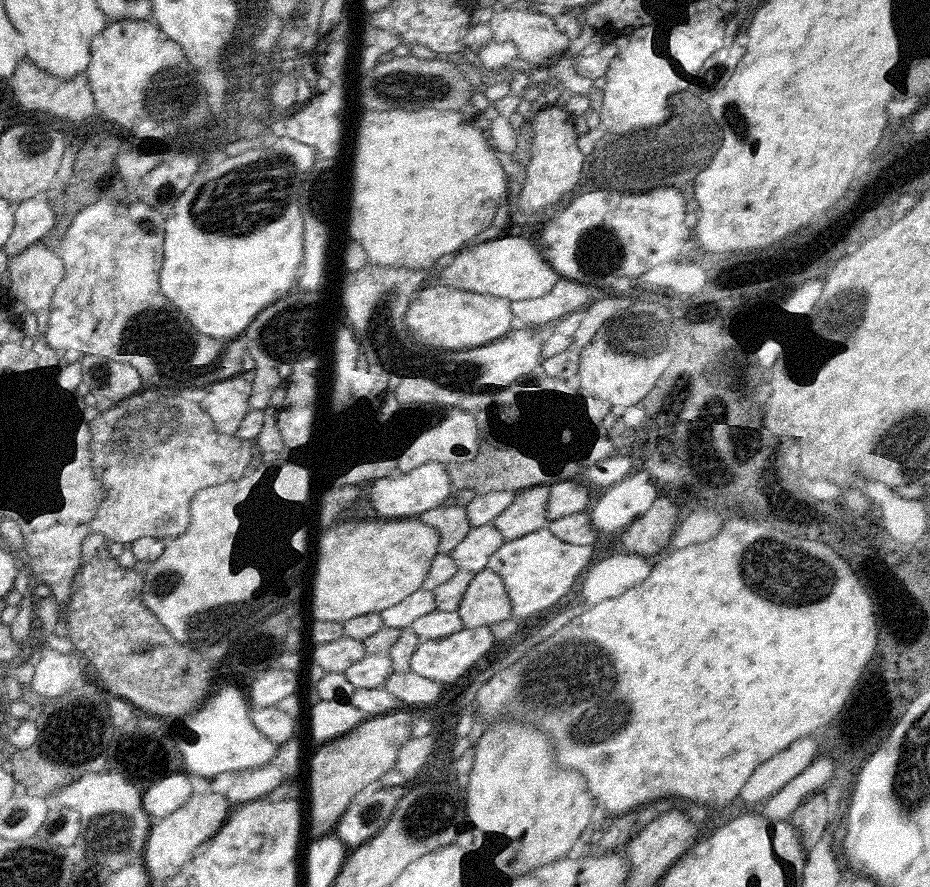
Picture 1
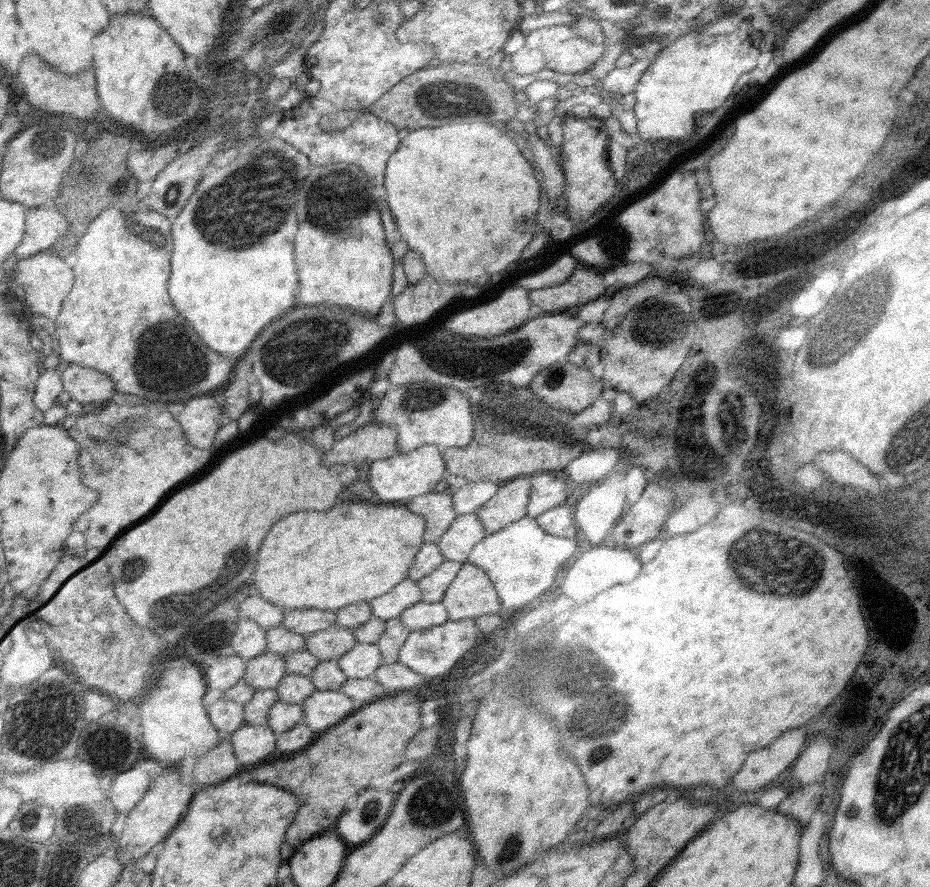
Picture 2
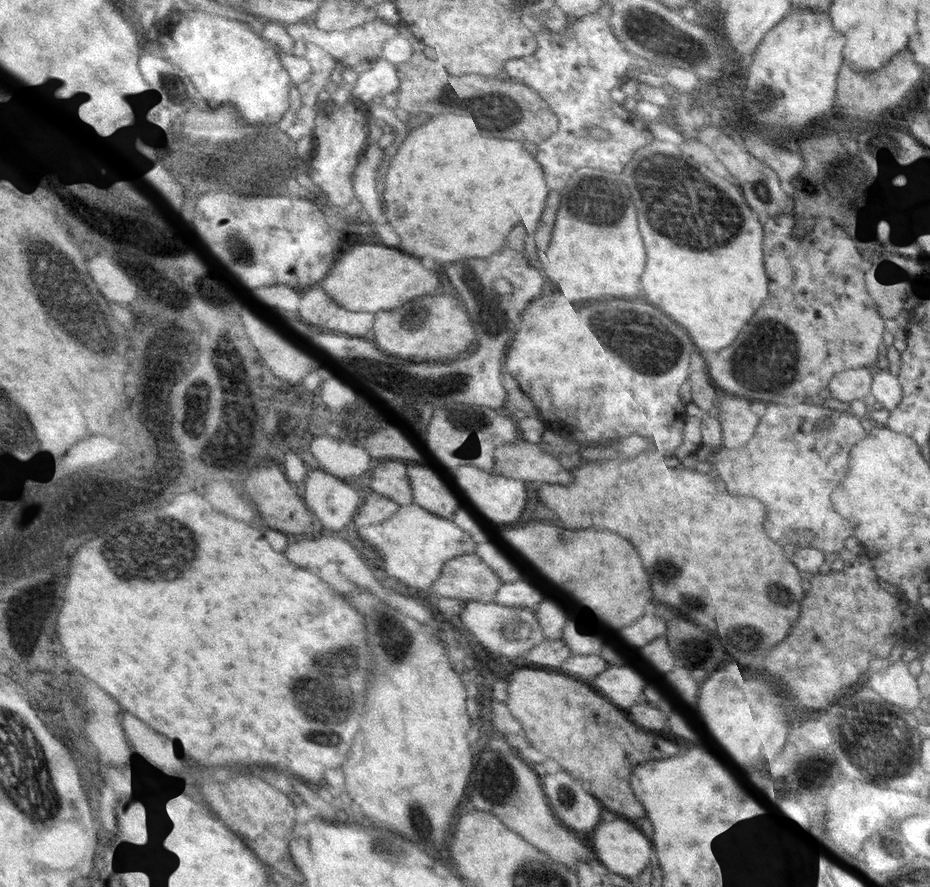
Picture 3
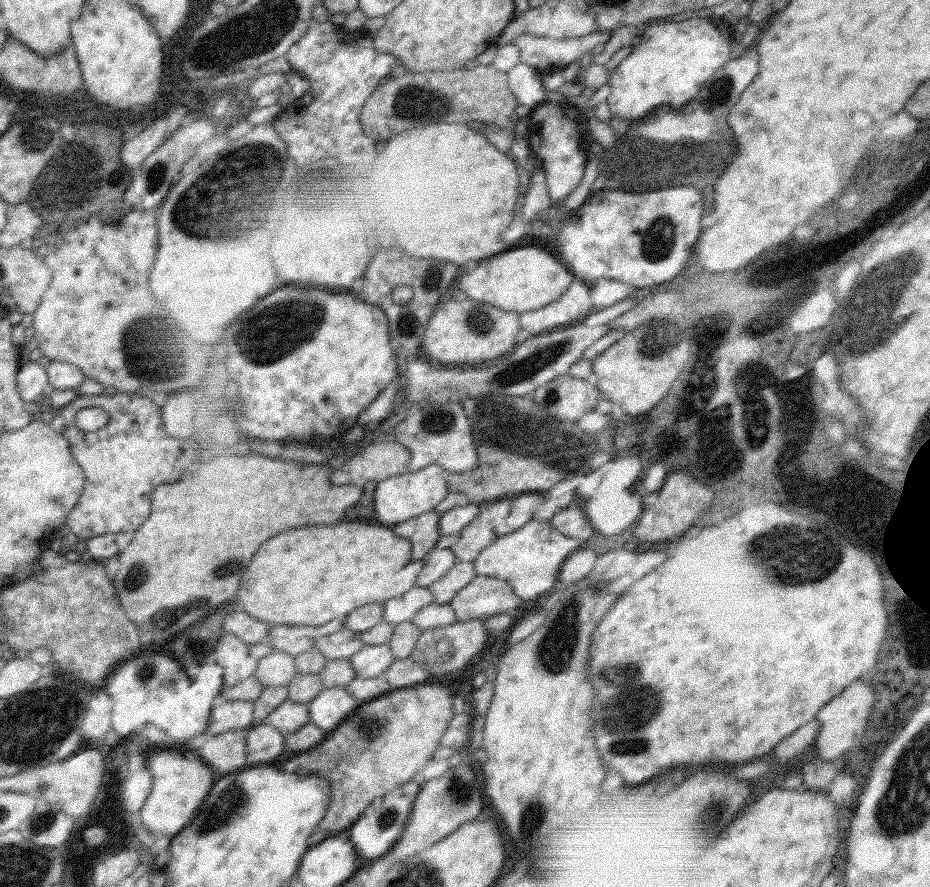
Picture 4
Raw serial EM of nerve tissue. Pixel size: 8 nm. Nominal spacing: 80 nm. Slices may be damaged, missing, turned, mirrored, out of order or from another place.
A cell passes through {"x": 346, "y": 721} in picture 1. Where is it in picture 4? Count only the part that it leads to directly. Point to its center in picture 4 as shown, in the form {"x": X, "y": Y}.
{"x": 329, "y": 708}

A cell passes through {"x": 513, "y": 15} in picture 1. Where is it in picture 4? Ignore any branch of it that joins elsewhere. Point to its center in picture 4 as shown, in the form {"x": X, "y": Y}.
{"x": 540, "y": 53}

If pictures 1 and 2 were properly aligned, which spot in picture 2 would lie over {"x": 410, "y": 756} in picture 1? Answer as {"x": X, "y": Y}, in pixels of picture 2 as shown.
{"x": 408, "y": 749}

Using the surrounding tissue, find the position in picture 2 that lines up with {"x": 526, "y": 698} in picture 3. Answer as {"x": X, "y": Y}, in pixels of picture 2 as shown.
{"x": 411, "y": 718}

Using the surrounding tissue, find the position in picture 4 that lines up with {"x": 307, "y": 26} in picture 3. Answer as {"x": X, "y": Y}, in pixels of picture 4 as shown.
{"x": 594, "y": 32}

